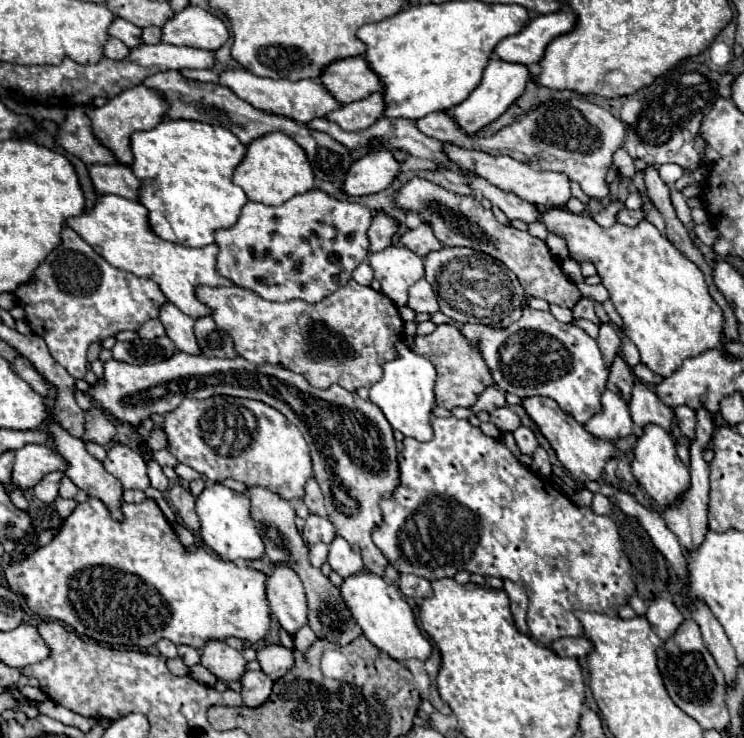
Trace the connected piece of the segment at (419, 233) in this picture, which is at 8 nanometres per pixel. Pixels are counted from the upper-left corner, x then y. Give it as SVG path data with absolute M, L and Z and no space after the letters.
M423 224L423 226L419 226L419 228L415 228L415 230L409 230L407 234L403 234L401 242L403 242L411 252L415 252L415 254L421 256L421 258L425 258L425 256L427 256L429 252L433 252L433 250L443 248L443 244L441 244L441 242L437 240L437 236L433 234L433 228L427 226L427 224Z

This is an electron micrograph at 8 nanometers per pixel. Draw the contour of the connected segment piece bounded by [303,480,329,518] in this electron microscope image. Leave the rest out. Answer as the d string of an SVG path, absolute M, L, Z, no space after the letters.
M309 480L309 482L307 482L303 502L307 504L307 508L309 508L309 512L311 512L311 514L325 516L325 518L329 516L329 514L327 514L325 504L323 504L323 492L321 492L321 488L319 488L319 484L317 484L315 480Z

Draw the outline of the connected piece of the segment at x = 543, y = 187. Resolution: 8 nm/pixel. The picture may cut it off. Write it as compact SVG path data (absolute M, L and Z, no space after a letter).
M447 144L445 148L447 148L447 156L451 156L451 160L455 160L455 164L463 164L463 168L475 168L475 172L479 172L479 176L483 176L485 180L489 180L497 188L503 188L505 192L517 194L519 198L523 198L535 206L559 208L559 206L565 206L571 198L571 180L563 172L535 170L533 166L519 162L511 156L491 156L491 154L477 152L477 150L455 148L453 144Z

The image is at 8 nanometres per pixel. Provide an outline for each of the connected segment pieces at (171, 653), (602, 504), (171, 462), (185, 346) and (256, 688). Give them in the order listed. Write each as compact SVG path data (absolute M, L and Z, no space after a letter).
M159 640L155 646L157 646L161 656L165 656L165 658L177 658L177 646L171 640Z
M595 494L591 508L593 508L597 514L611 514L613 504L609 502L609 498L605 498L605 496L601 496L601 494Z
M145 442L145 446L151 450L152 459L158 462L161 466L170 466L174 468L177 465L177 459L167 449L153 451L147 442Z
M165 304L161 308L159 320L163 320L163 326L167 328L167 336L175 342L175 346L181 352L193 354L193 356L201 356L201 348L199 348L195 332L193 332L195 320L191 320L187 314L183 314L173 304Z
M247 670L241 678L241 696L249 708L263 706L271 696L271 688L273 688L273 680L261 670L259 672Z

